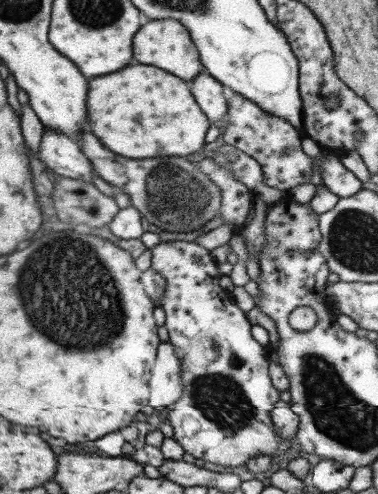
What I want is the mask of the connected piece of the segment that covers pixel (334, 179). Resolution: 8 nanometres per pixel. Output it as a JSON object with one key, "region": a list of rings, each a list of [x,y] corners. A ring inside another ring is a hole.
{"region":[[[340,155],[317,157],[315,171],[317,181],[340,198],[351,197],[362,189],[362,182],[341,164]]]}

